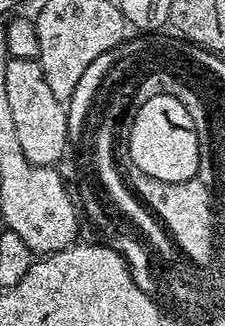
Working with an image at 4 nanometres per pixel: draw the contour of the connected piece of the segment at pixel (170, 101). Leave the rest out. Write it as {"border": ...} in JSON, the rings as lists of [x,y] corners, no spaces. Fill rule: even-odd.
{"border":[[[165,93],[147,100],[135,110],[126,148],[134,163],[146,171],[146,175],[154,175],[154,179],[162,179],[170,183],[182,183],[193,180],[200,166],[198,151],[198,135],[195,123],[192,122],[187,107],[178,103],[176,97]]]}

